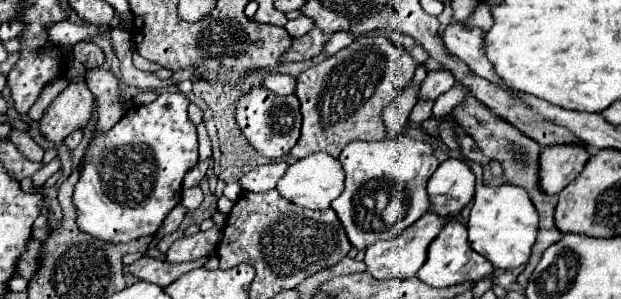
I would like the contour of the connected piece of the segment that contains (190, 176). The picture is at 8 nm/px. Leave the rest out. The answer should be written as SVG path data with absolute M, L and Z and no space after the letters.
M210 159L203 160L203 162L199 162L191 172L187 172L187 176L185 176L185 180L183 180L183 188L191 188L191 186L197 186L199 182L201 182L201 178L205 176L205 170L207 170L207 166L209 166Z

